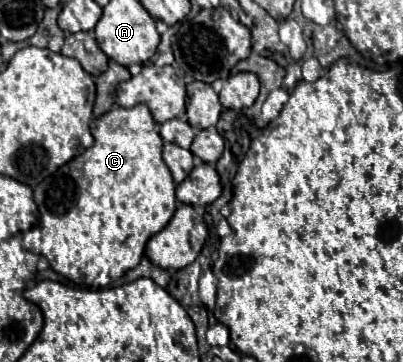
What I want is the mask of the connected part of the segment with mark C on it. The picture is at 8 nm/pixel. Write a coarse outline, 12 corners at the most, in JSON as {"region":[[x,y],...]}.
{"region":[[146,105],[34,187],[22,249],[74,283],[134,269],[176,211]]}

